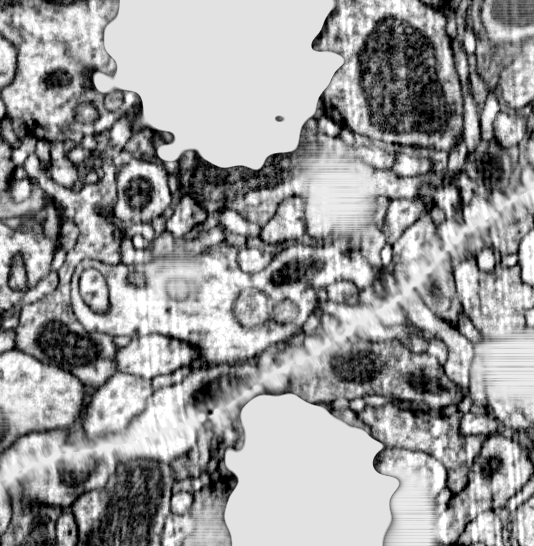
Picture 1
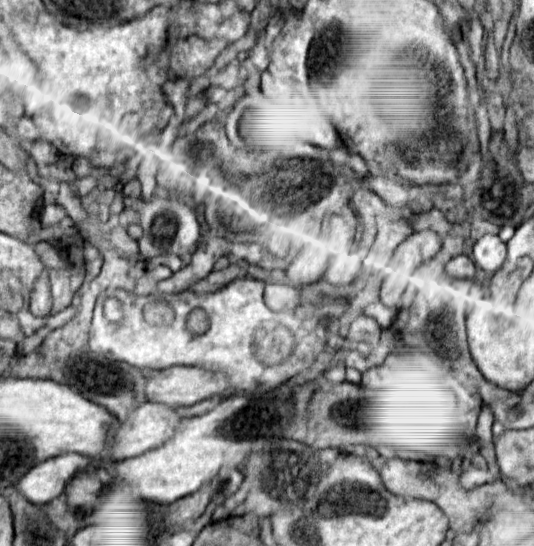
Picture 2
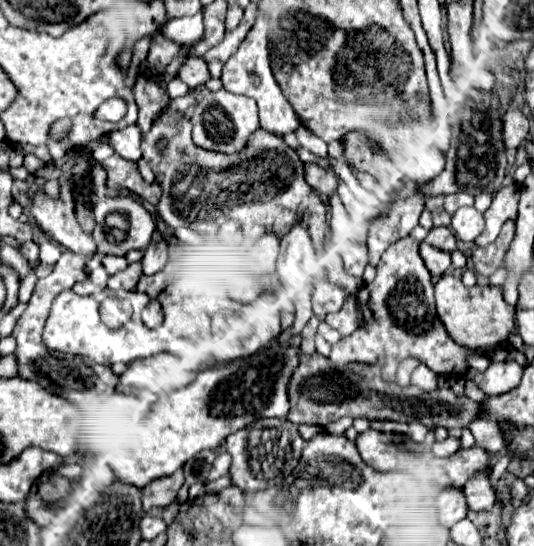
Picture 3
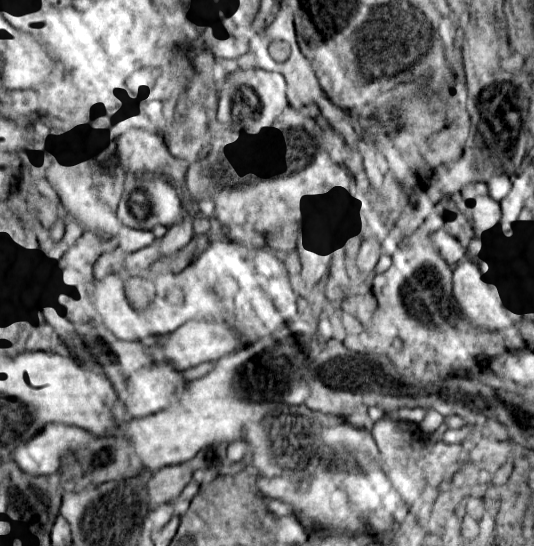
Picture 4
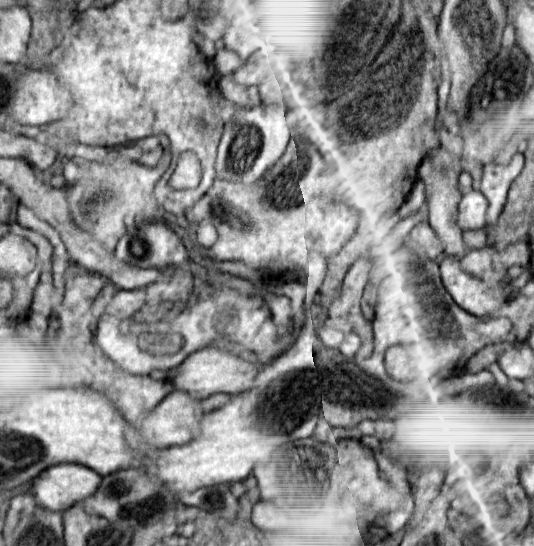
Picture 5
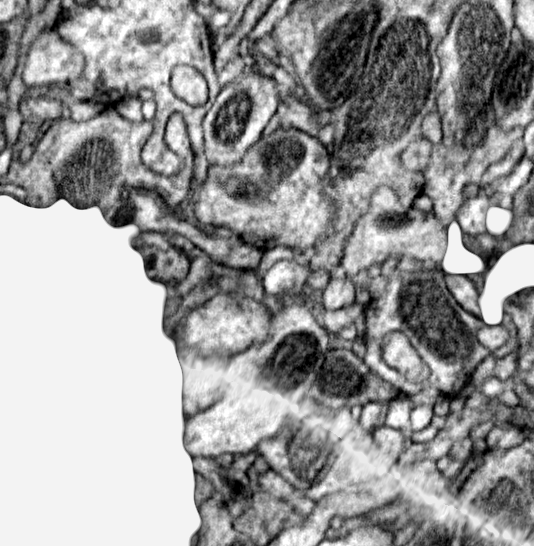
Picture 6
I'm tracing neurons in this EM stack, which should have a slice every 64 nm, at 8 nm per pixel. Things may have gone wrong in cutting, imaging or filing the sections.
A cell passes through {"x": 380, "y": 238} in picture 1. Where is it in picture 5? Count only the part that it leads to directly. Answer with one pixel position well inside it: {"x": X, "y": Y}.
{"x": 353, "y": 287}

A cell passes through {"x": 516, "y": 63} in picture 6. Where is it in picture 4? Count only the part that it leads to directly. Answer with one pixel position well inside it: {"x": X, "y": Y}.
{"x": 498, "y": 108}

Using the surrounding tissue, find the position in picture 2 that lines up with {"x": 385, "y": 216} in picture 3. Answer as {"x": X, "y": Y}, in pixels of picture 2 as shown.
{"x": 409, "y": 243}

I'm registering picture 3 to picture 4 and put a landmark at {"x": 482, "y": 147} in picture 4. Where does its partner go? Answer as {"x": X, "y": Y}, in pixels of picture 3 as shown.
{"x": 465, "y": 159}

